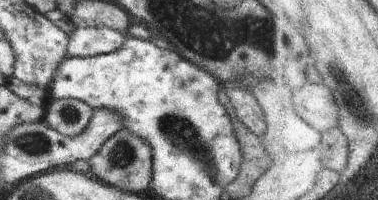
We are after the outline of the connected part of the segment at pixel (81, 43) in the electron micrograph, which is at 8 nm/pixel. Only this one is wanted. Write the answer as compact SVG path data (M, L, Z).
M78 27L69 36L66 50L72 58L99 56L117 51L125 38L111 28Z

